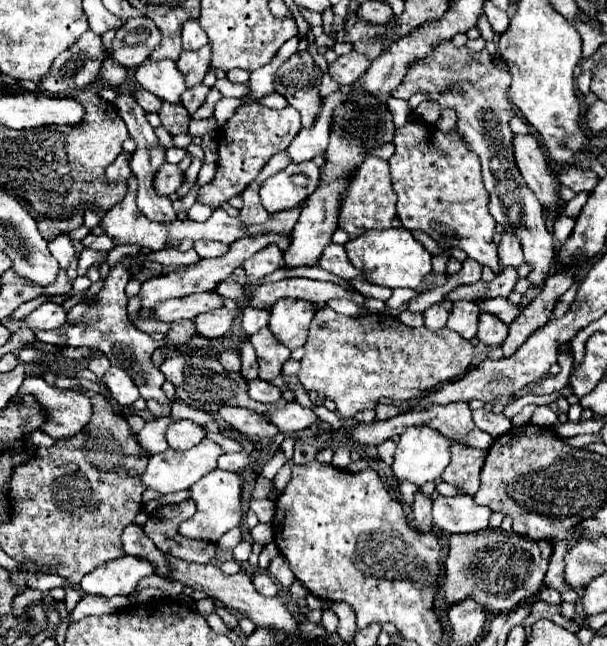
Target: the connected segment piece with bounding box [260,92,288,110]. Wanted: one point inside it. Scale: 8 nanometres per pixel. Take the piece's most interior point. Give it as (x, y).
(275, 100)

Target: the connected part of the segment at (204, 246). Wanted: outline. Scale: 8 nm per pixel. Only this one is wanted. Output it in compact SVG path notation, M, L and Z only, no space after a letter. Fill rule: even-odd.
M196 242L194 250L198 252L200 258L216 258L226 254L226 246L228 244L222 244L222 242Z

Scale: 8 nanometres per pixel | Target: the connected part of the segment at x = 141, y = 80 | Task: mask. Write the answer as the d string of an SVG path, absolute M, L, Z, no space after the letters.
M146 60L144 64L140 64L134 72L136 82L156 94L160 100L170 102L170 104L180 104L182 102L182 94L186 90L182 72L178 70L176 62L172 60L162 60L162 62L152 62Z

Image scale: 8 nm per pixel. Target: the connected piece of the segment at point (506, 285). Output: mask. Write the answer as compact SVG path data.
M504 268L492 282L474 282L468 286L458 286L452 290L446 300L456 302L456 300L480 300L480 298L506 298L518 280L516 268Z

